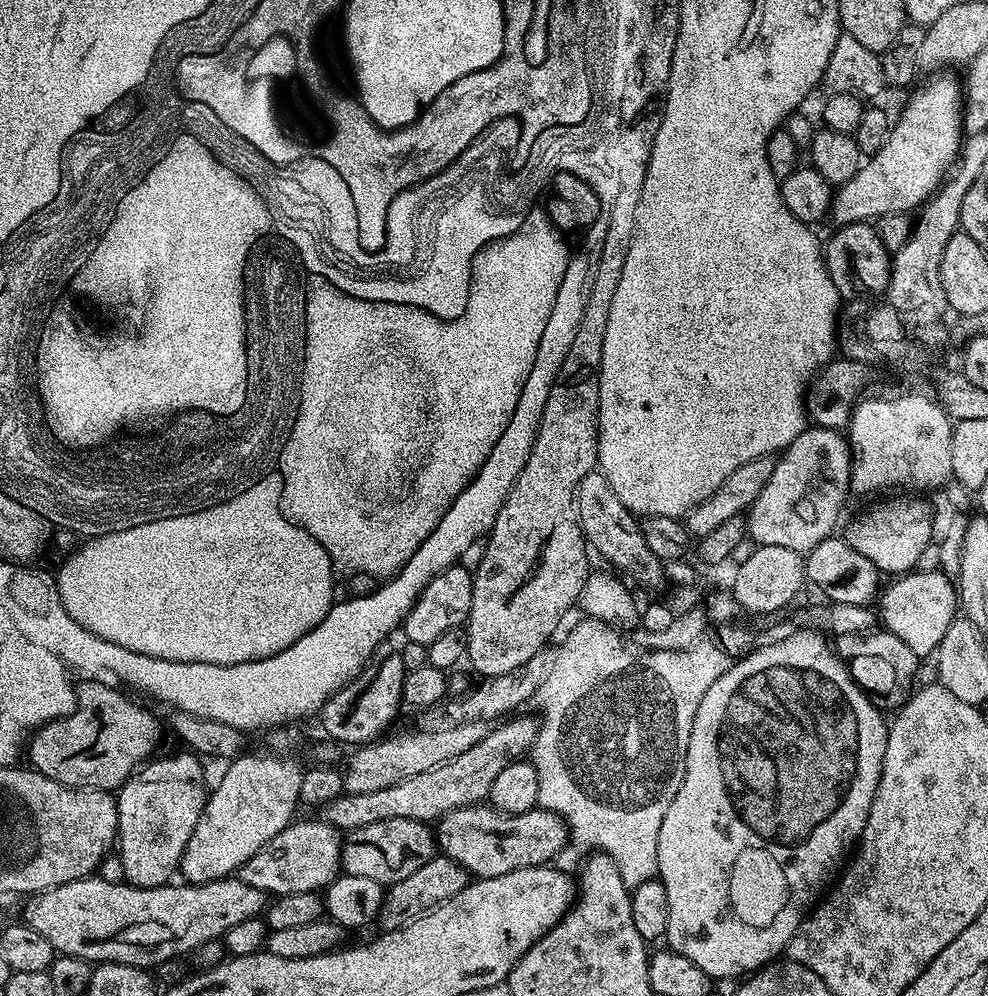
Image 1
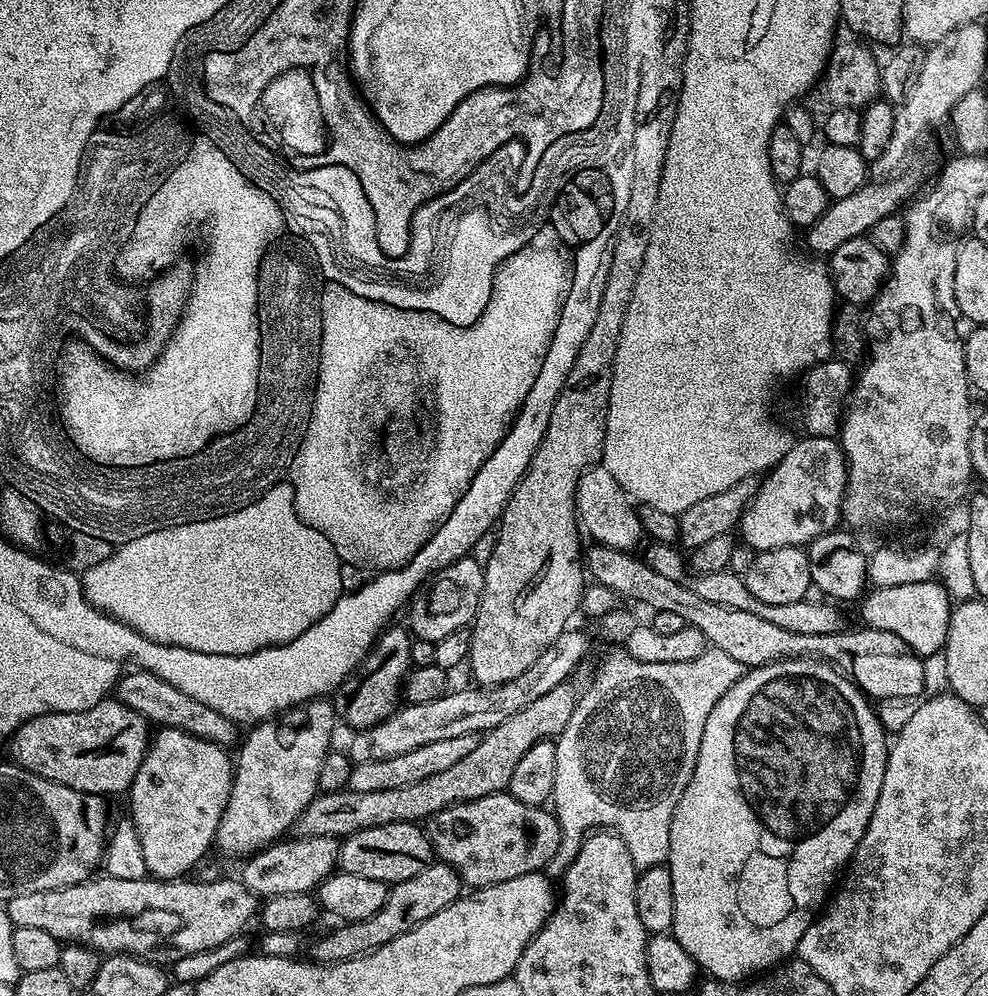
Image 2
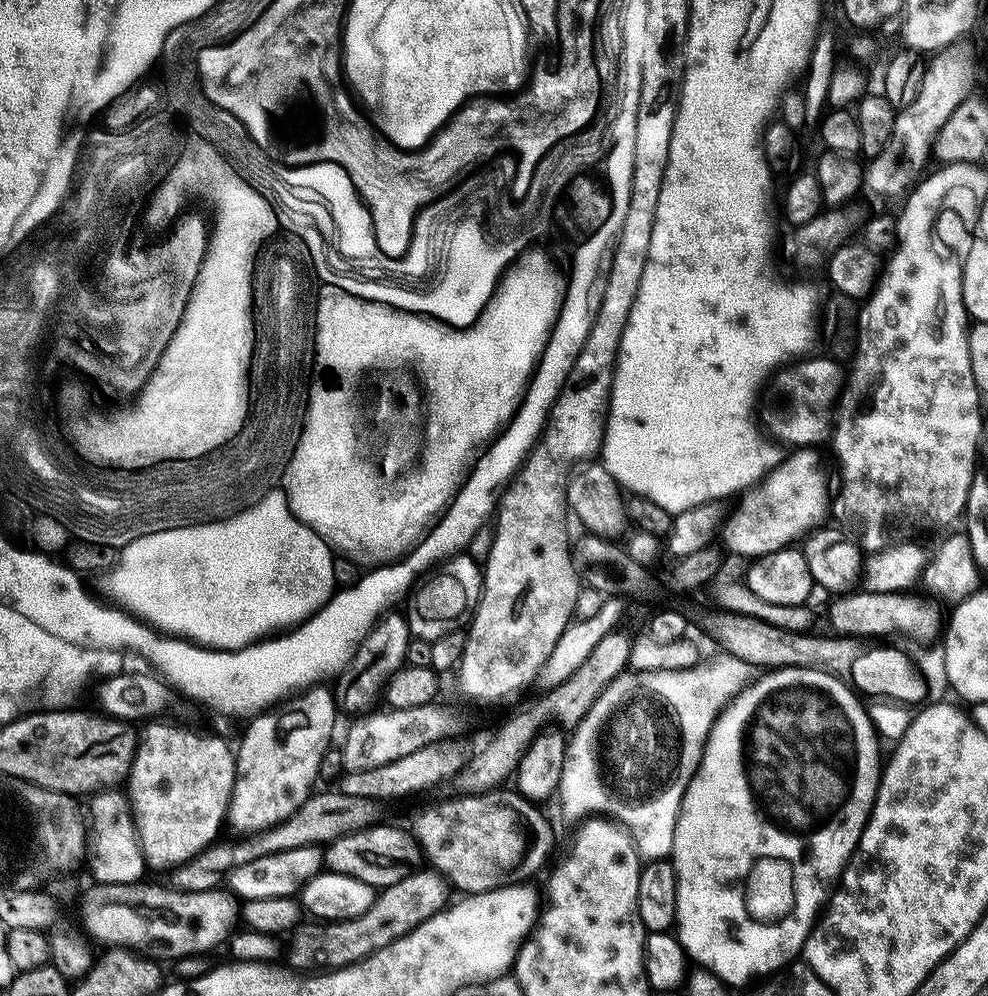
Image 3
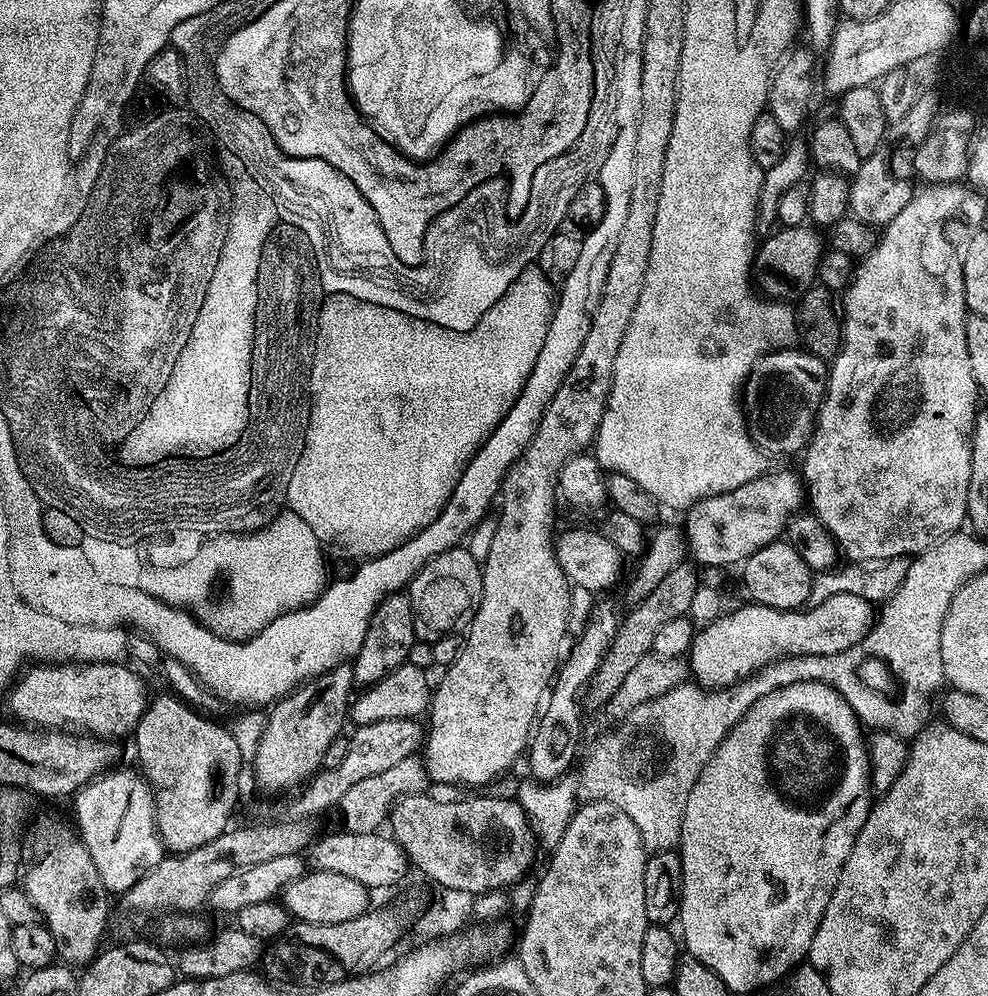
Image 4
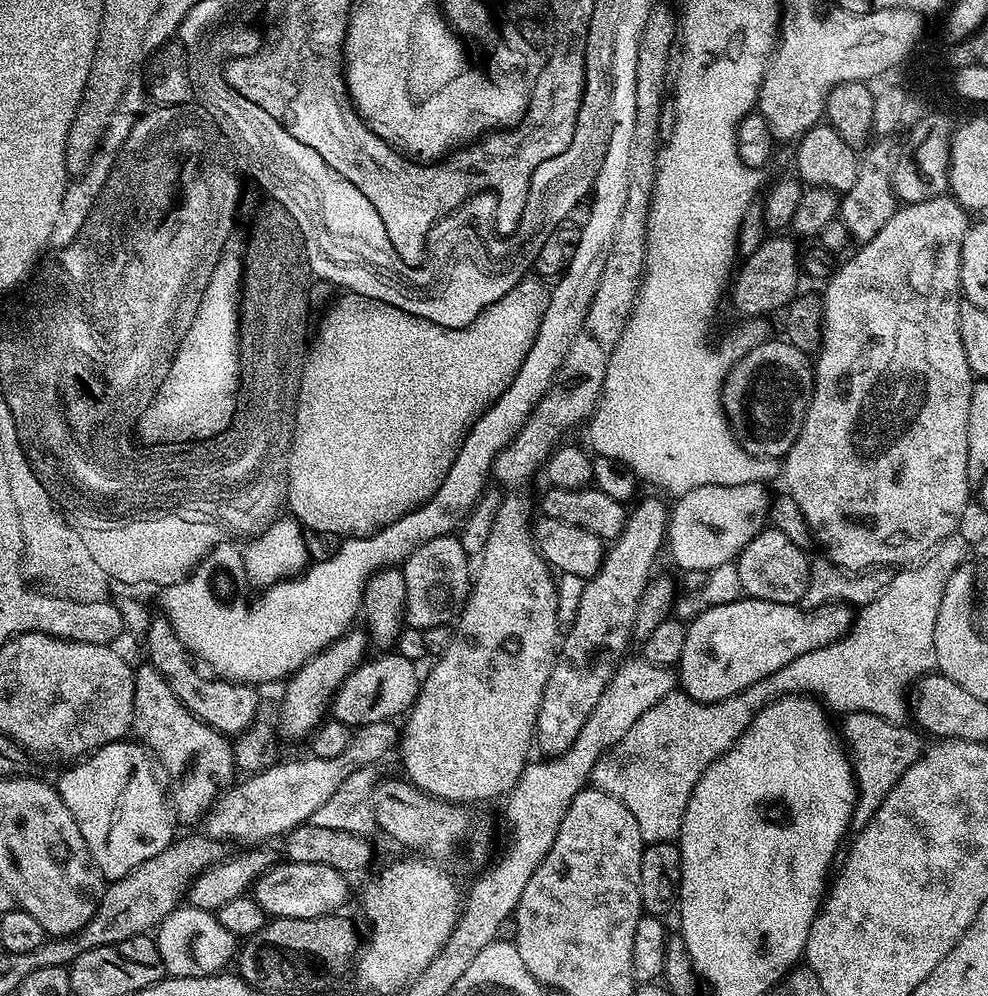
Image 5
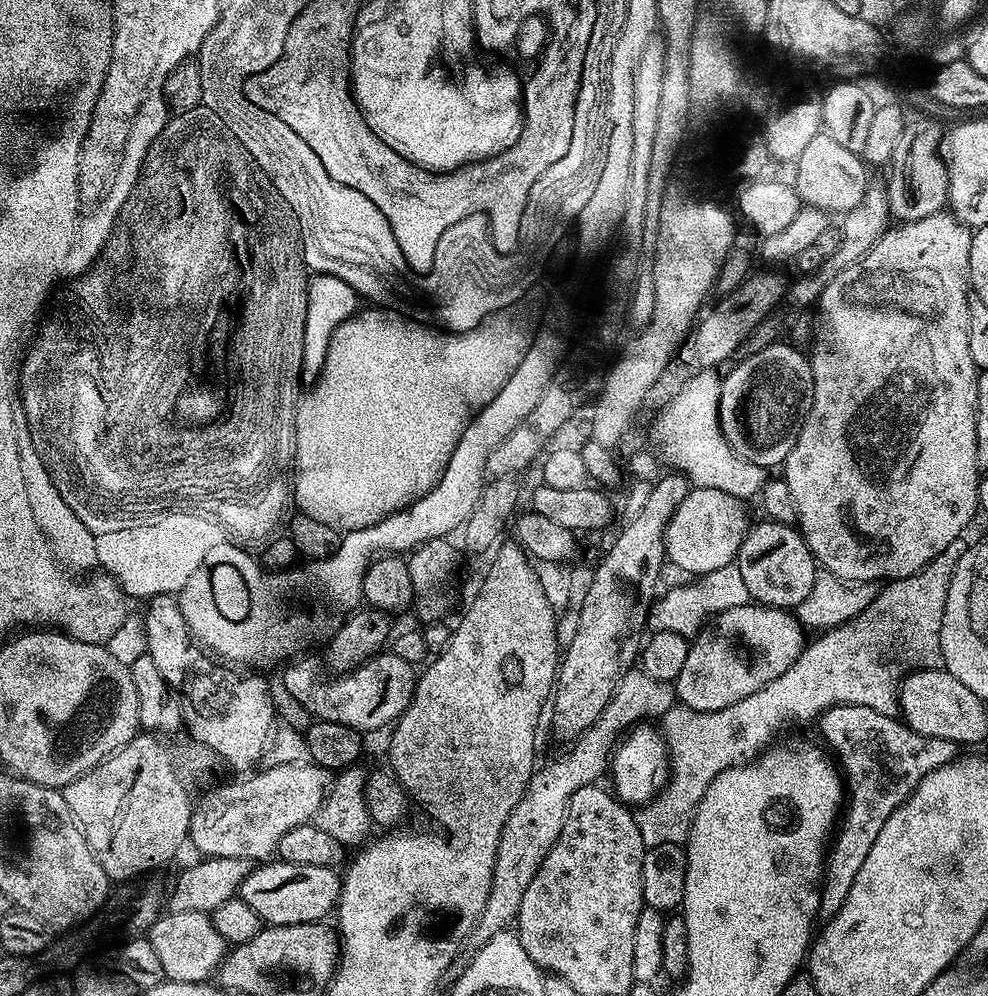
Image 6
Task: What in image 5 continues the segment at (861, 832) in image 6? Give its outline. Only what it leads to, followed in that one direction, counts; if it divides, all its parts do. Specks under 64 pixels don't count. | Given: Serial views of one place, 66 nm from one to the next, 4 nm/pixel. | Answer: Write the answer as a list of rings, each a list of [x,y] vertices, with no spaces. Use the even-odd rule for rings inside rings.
[[[849,712],[843,720],[844,725],[839,725],[838,732],[848,753],[848,759],[852,762],[852,773],[856,776],[856,809],[852,822],[857,829],[862,829],[868,825],[870,818],[874,818],[878,806],[886,802],[898,778],[902,778],[902,774],[906,774],[910,766],[914,766],[917,758],[924,755],[925,737],[915,727],[912,729],[903,723],[884,721],[866,712]]]

